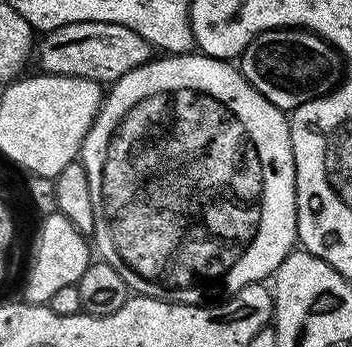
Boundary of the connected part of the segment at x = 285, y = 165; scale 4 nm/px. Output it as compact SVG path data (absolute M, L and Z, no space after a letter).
M165 54L154 58L149 63L123 74L104 93L101 109L97 111L95 122L81 143L79 162L87 172L87 186L91 186L91 200L97 200L97 192L101 192L101 160L105 160L105 144L109 144L109 132L113 132L113 124L121 120L121 112L129 108L129 104L137 104L141 96L149 96L149 92L161 92L161 88L205 88L205 92L213 92L213 96L221 96L225 104L230 104L231 114L241 112L241 120L245 120L243 130L253 132L249 139L255 160L265 160L265 169L259 173L259 208L257 229L253 237L240 253L241 264L233 268L233 272L225 272L229 276L229 288L243 290L248 284L260 284L268 281L294 251L297 239L297 195L295 194L295 154L291 146L291 134L286 113L267 102L251 82L241 73L240 67L228 60L216 60L200 54Z

